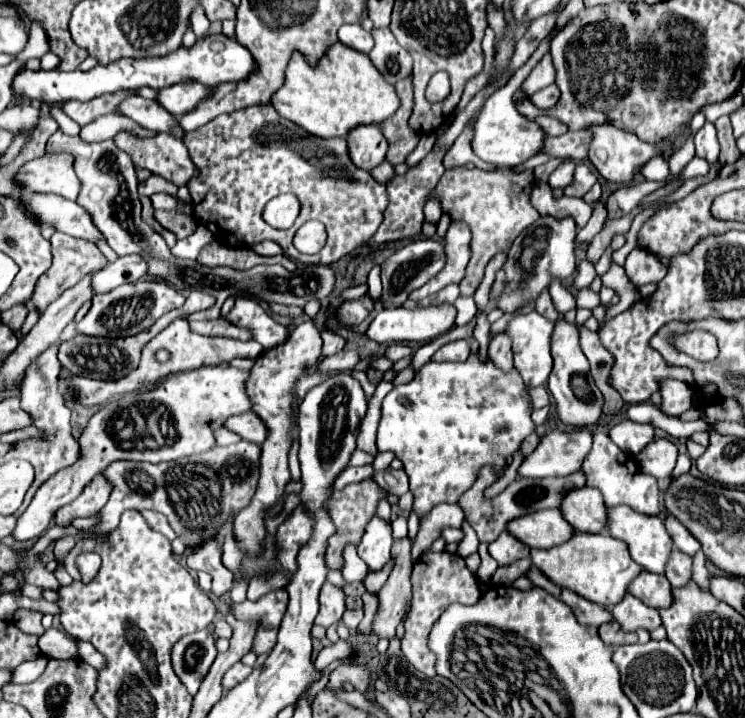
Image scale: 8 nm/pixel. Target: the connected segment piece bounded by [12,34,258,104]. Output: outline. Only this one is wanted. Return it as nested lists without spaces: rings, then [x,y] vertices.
[[[210,34],[206,40],[198,40],[192,50],[180,48],[162,58],[122,58],[108,66],[94,66],[90,72],[58,72],[58,70],[22,70],[12,80],[14,94],[24,94],[28,98],[36,98],[40,102],[66,102],[66,100],[92,100],[106,92],[128,90],[128,88],[168,88],[178,82],[204,82],[204,84],[222,84],[222,82],[240,82],[258,70],[258,64],[248,48],[244,48],[236,38],[228,38],[224,34]]]

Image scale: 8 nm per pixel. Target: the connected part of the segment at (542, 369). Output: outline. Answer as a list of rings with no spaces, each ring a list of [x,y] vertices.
[[[538,312],[516,316],[506,326],[508,334],[512,334],[514,366],[520,370],[528,388],[546,384],[552,372],[550,340],[554,326],[556,322],[542,318]]]

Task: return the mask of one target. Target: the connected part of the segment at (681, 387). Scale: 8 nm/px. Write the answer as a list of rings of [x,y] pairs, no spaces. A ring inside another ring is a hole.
[[[664,380],[660,382],[662,394],[662,410],[670,416],[680,416],[682,412],[698,406],[698,396],[692,386],[680,380]]]

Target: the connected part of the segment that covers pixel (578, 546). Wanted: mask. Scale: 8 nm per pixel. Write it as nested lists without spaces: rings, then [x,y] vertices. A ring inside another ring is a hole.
[[[576,532],[572,542],[564,542],[564,546],[556,546],[556,550],[530,550],[530,558],[532,564],[542,570],[556,586],[568,588],[602,606],[618,604],[628,594],[630,582],[642,572],[642,566],[630,558],[628,546],[608,532]]]

